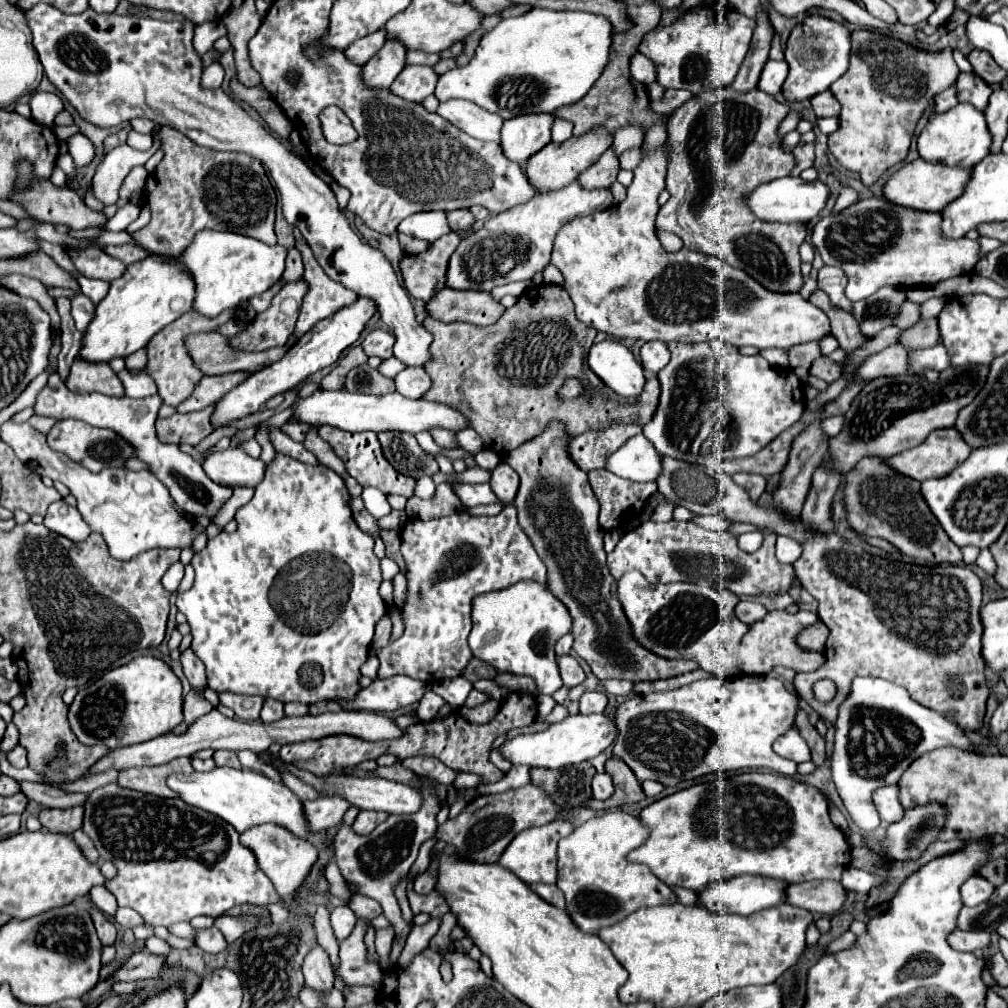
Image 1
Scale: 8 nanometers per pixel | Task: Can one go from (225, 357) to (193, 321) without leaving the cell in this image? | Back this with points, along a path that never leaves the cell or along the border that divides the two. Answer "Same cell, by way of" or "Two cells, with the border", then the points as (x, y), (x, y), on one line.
Two cells, with the border (204, 375), (200, 373), (199, 368), (195, 366), (191, 356), (189, 356), (187, 347), (184, 345), (184, 339), (194, 333), (215, 331)

